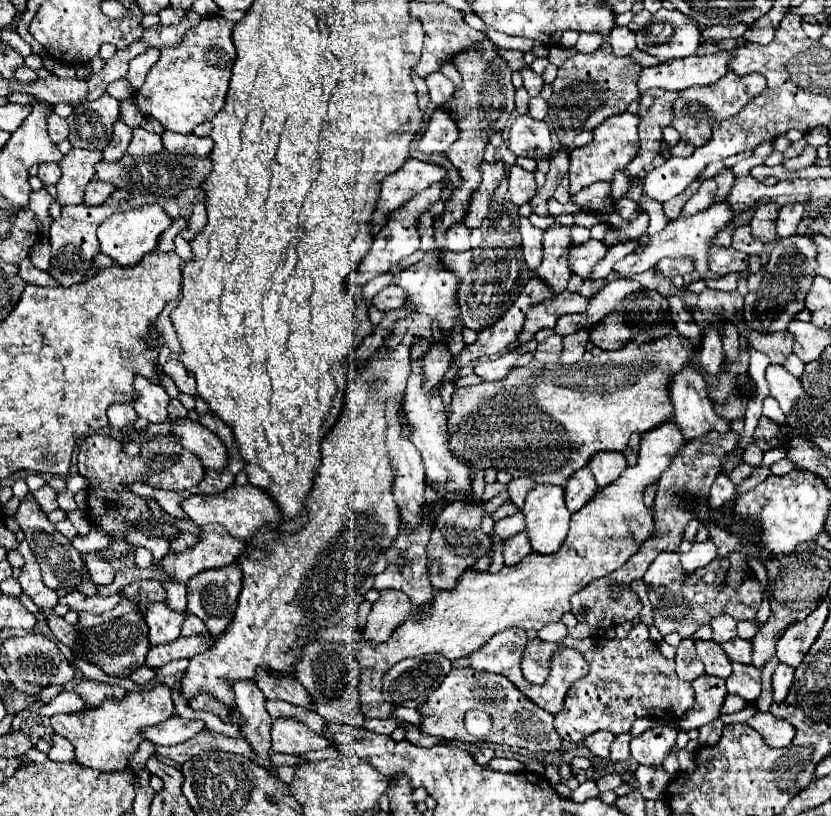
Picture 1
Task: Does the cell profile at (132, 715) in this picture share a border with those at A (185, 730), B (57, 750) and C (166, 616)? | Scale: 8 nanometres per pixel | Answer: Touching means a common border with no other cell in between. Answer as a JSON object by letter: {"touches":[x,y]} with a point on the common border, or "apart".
{"A":{"touches":[153,725]},"B":{"touches":[69,742]},"C":"apart"}

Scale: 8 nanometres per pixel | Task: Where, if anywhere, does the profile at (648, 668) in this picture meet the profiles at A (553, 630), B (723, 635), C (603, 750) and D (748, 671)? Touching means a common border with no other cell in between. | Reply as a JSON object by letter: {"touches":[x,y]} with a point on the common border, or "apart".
{"A":{"touches":[551,641]},"B":"apart","C":{"touches":[598,730]},"D":"apart"}

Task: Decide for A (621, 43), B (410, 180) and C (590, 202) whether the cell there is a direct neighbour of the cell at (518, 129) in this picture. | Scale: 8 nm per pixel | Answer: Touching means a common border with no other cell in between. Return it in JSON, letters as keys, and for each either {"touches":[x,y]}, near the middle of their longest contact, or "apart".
{"A":"apart","B":"apart","C":"apart"}

